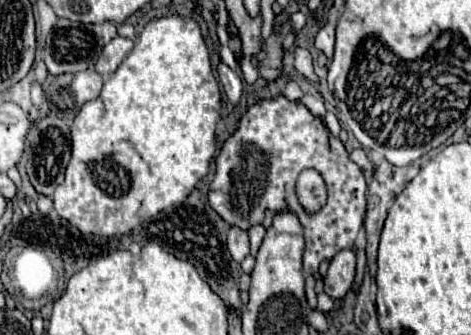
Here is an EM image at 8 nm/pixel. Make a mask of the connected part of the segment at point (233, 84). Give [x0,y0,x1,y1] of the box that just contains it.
[217,60,241,102]

